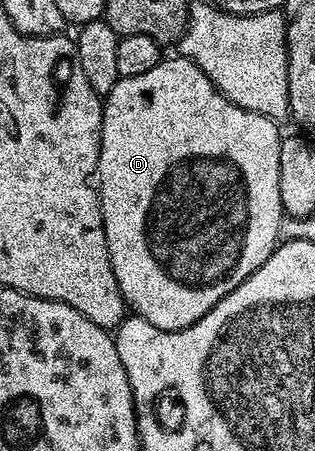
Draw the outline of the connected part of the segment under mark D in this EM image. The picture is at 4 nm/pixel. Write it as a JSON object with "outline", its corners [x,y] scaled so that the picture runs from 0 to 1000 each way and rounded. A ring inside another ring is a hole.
{"outline":[[[568,120],[549,122],[549,133],[511,131],[489,155],[463,155],[463,164],[435,164],[425,173],[381,173],[349,204],[327,215],[330,259],[324,262],[324,297],[317,299],[317,348],[305,370],[302,397],[311,401],[317,430],[317,463],[337,519],[337,545],[349,563],[349,590],[362,599],[362,616],[375,616],[375,643],[387,643],[397,676],[429,698],[448,701],[476,723],[502,723],[502,732],[549,736],[597,727],[629,705],[692,678],[730,643],[743,643],[876,550],[886,523],[886,501],[908,481],[886,435],[886,328],[895,308],[892,277],[816,248],[781,244],[743,226],[730,226],[667,182],[667,173],[625,146],[613,133]]]}

